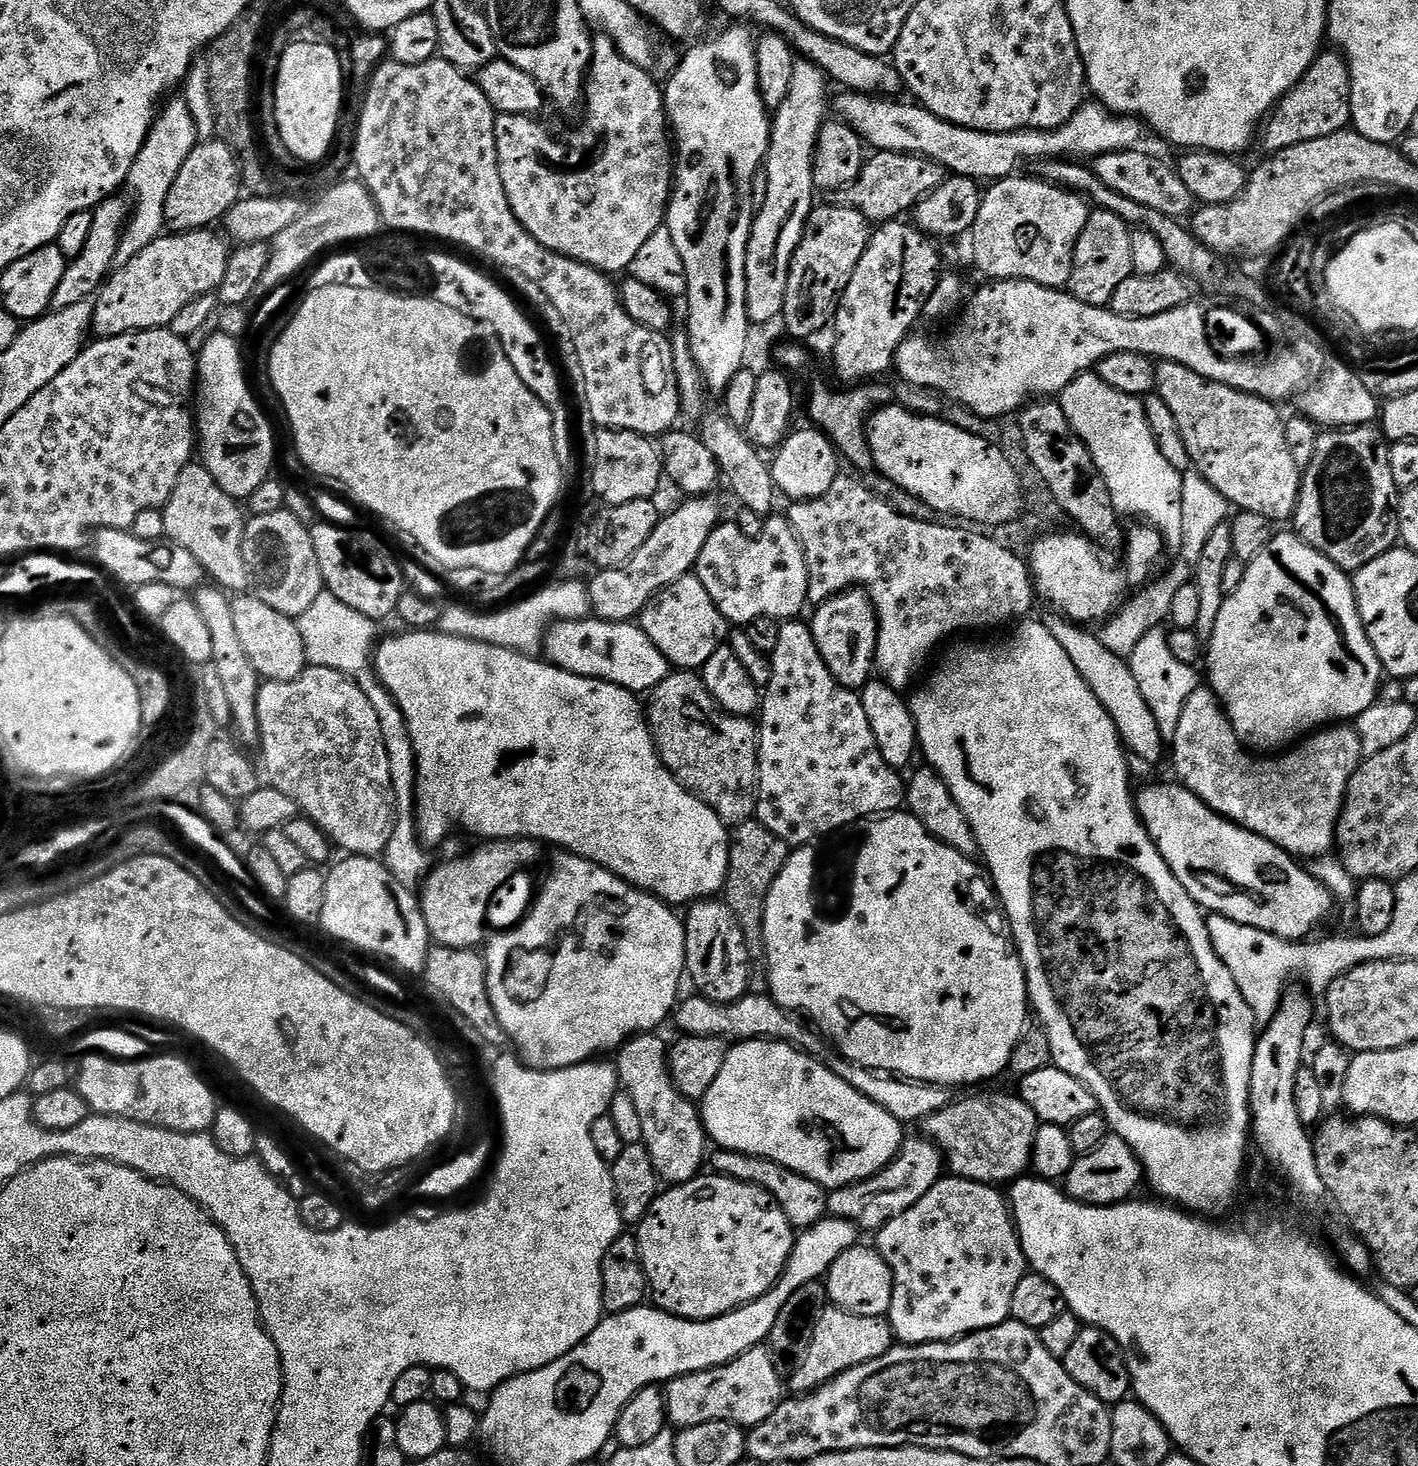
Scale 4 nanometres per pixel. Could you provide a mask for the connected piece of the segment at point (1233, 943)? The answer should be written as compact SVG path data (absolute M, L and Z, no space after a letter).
M1215 914L1207 917L1210 942L1226 962L1226 970L1234 974L1234 982L1238 982L1238 990L1242 990L1242 998L1246 998L1246 1006L1254 1014L1257 1025L1267 1026L1280 1008L1280 1002L1286 995L1288 983L1292 976L1301 972L1308 983L1307 991L1327 993L1328 988L1340 976L1345 976L1362 964L1379 960L1398 960L1398 954L1392 941L1392 930L1385 930L1377 936L1336 936L1333 940L1324 940L1321 944L1313 942L1293 942L1283 940L1266 930L1254 930L1254 926L1242 926L1225 916Z

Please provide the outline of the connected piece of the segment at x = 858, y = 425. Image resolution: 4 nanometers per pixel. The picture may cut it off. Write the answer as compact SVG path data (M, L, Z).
M860 382L855 386L844 386L844 389L831 388L828 384L816 384L808 396L808 416L813 425L834 443L839 455L849 460L855 471L873 471L872 451L868 445L868 422L872 413L885 406L897 403L896 392L884 382Z

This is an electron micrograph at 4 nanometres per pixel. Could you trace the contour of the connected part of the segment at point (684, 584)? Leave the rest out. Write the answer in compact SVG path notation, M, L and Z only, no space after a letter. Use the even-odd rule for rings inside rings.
M695 574L678 578L666 586L644 607L638 617L640 629L662 650L669 665L676 670L700 670L714 654L714 650L725 647L730 636L730 625L714 606L714 598L706 594L706 586Z

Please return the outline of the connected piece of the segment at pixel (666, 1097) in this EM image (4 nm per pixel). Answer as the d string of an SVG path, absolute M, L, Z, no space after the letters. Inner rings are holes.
M636 1034L624 1041L620 1057L614 1060L623 1091L634 1098L634 1106L642 1121L642 1142L654 1162L656 1175L665 1185L675 1186L695 1180L706 1164L710 1141L700 1119L700 1109L676 1088L676 1079L668 1063L670 1048L656 1034Z

